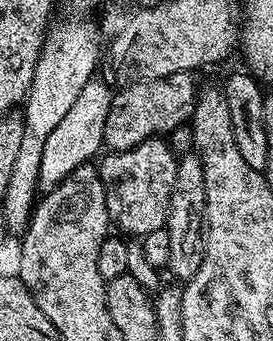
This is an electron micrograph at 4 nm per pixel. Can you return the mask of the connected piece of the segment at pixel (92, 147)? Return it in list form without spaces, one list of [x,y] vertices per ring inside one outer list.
[[[95,78],[80,90],[75,104],[68,110],[68,115],[56,125],[56,130],[48,137],[44,145],[44,154],[40,157],[39,189],[55,188],[61,180],[66,180],[72,170],[81,164],[91,163],[104,148],[104,122],[108,118],[112,88],[109,88],[101,78]]]

